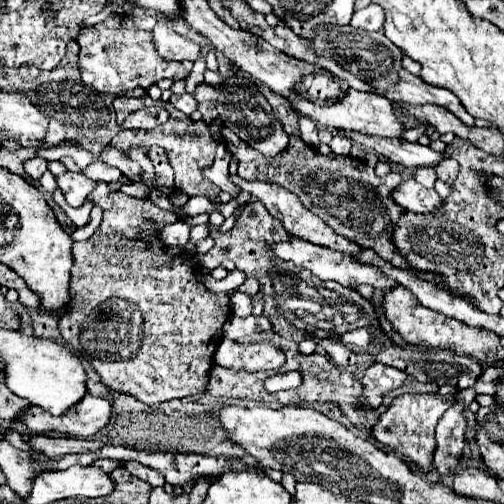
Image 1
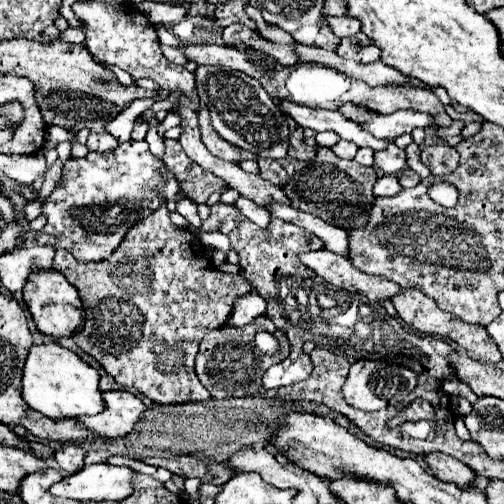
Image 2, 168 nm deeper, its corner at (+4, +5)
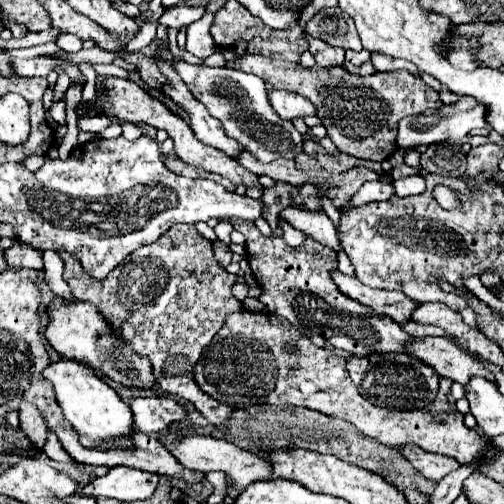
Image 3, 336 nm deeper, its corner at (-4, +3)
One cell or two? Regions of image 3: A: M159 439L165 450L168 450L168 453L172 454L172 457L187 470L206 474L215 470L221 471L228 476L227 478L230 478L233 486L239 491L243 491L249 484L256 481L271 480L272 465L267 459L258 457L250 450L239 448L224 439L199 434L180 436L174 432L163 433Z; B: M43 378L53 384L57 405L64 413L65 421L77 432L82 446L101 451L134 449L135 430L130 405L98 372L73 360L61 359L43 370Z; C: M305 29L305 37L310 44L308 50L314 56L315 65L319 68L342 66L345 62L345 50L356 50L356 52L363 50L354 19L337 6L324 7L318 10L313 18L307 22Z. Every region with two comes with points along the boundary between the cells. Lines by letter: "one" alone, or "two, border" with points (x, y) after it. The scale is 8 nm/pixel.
A: one
B: one
C: two, border (306, 34), (325, 40), (330, 45), (341, 47), (344, 50)

